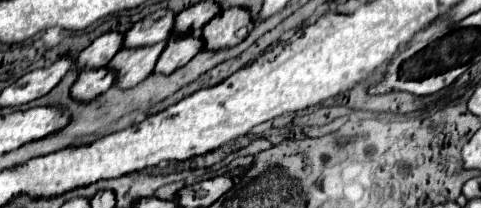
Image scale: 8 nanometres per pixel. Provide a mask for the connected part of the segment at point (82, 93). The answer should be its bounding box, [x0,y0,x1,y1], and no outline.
[70,68,114,104]

